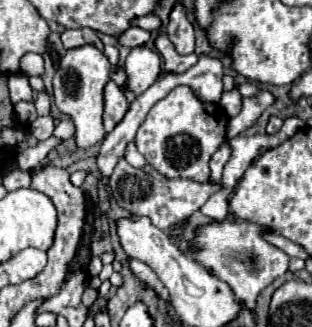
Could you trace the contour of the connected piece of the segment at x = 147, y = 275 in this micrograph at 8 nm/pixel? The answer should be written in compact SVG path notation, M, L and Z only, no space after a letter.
M130 260L130 270L132 270L132 272L134 272L142 282L150 284L150 286L160 294L160 298L162 298L162 300L166 300L166 286L158 280L158 276L156 276L148 266L144 266L144 262Z

